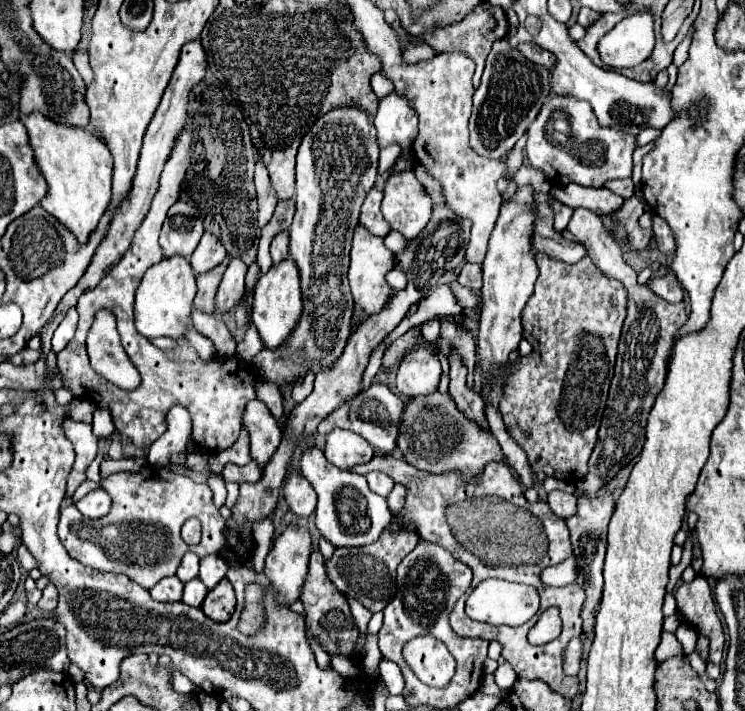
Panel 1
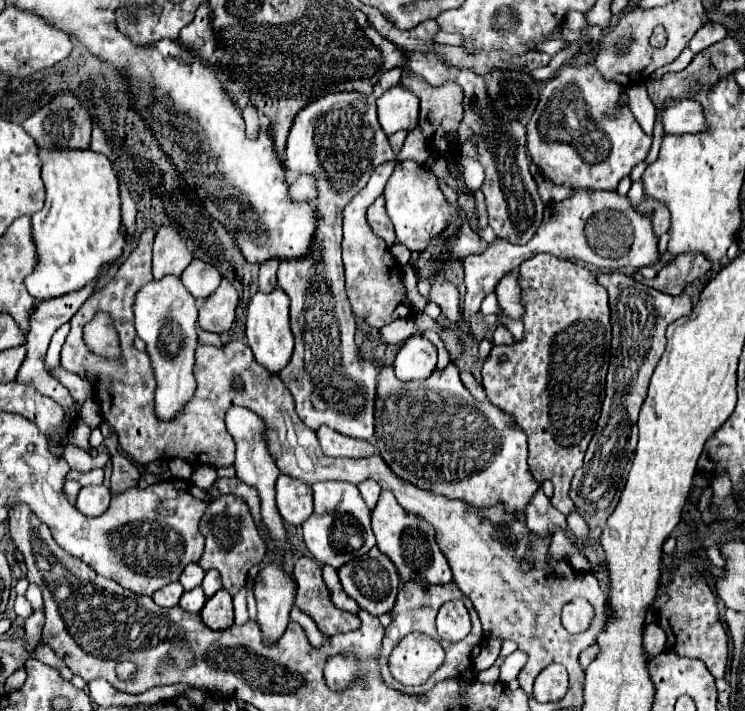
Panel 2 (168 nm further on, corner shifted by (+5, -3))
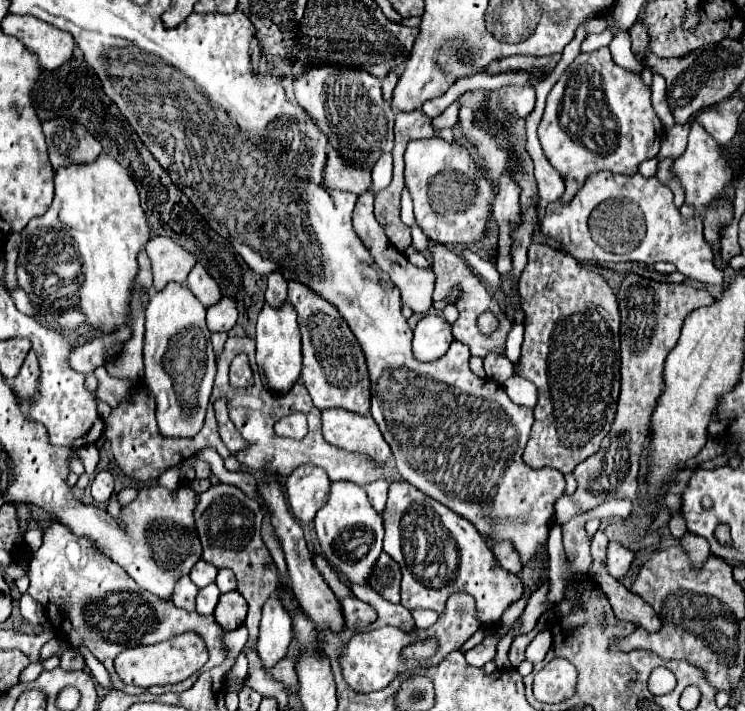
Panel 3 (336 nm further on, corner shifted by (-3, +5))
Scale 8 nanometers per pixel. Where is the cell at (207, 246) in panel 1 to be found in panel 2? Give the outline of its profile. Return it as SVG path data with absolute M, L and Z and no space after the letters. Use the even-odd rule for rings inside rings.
M193 259L191 265L183 271L181 283L185 285L185 289L197 301L205 301L219 287L221 275L219 275L219 271L213 265L207 265L205 261Z

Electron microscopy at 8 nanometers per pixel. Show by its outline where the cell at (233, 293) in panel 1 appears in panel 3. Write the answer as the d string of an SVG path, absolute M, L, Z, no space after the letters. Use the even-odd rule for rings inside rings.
M221 297L221 301L207 307L207 327L211 333L229 331L235 325L237 315L237 301L231 297Z

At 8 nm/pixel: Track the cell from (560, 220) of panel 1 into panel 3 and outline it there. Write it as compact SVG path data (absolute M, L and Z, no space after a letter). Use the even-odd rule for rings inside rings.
M595 173L585 181L583 189L579 189L569 203L559 199L547 205L547 213L541 221L541 233L557 241L559 247L573 255L577 261L637 261L643 265L665 261L673 263L685 277L713 285L723 283L723 273L715 267L713 251L703 237L703 221L699 217L685 221L679 215L679 209L673 205L671 189L661 185L655 177L645 179L639 173ZM595 209L599 209L599 239L595 239L589 229L589 219Z

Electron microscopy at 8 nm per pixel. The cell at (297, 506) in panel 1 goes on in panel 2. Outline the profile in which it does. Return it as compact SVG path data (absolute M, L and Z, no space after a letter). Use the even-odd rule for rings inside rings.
M279 475L277 479L277 509L289 525L301 525L313 513L311 485Z

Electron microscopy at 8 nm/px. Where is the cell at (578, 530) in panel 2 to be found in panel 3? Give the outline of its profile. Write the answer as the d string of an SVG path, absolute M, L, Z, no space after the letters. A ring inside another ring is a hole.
M597 531L591 543L591 555L593 555L593 567L589 575L605 589L605 595L611 601L611 607L615 615L624 621L631 621L644 627L648 632L657 632L662 627L661 619L655 614L653 608L639 595L625 589L617 579L613 579L605 569L605 549L607 549L607 537L603 531Z

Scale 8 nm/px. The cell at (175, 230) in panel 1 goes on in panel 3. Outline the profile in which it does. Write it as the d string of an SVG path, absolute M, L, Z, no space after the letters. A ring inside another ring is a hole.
M151 237L145 249L153 263L155 289L161 289L169 281L177 281L177 283L187 281L187 275L195 265L193 253L187 253L181 245L175 245L171 237Z

